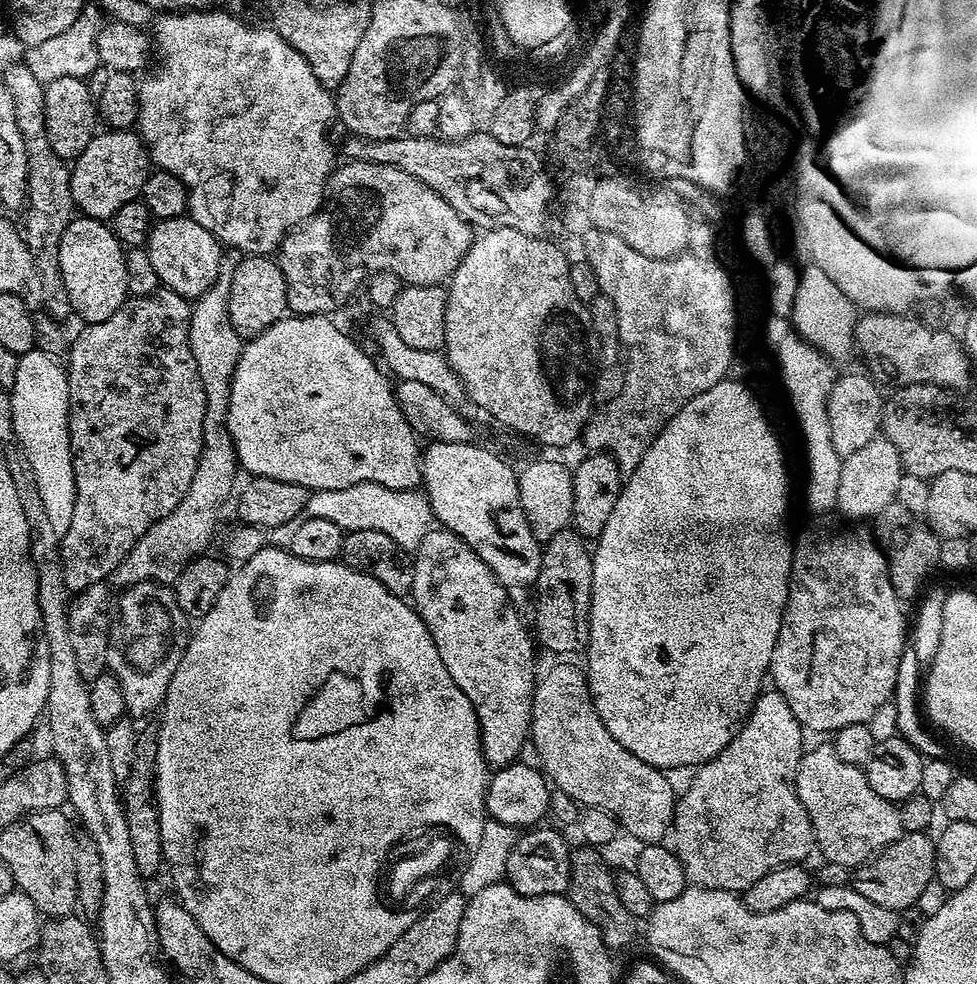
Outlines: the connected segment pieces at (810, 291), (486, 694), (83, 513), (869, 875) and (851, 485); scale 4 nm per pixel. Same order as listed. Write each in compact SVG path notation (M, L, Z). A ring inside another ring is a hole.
M808 271L798 279L790 323L796 327L795 335L821 356L832 362L844 360L854 352L854 305L823 272Z
M430 530L426 534L426 538L422 538L422 542L414 549L414 555L411 557L412 561L412 573L414 574L414 582L412 583L412 590L410 593L411 603L414 605L417 612L420 613L420 617L424 619L424 624L430 630L430 634L434 638L434 646L438 646L438 655L442 657L442 666L446 666L446 670L450 674L450 678L454 678L454 682L458 686L458 690L462 690L462 694L466 694L466 698L470 698L470 706L474 706L474 710L476 711L476 717L478 718L478 722L480 723L480 745L482 746L482 750L484 751L484 760L488 764L489 769L497 770L500 768L506 767L508 764L517 763L520 751L523 750L524 745L529 743L530 740L530 729L532 727L532 692L536 688L536 681L538 679L537 673L532 673L532 640L533 637L530 635L528 637L528 632L524 629L524 624L520 621L520 616L518 613L512 609L512 604L508 601L508 595L510 595L509 589L505 587L505 585L500 583L499 578L497 578L493 572L486 566L486 562L482 562L482 558L478 558L478 554L476 551L468 545L462 538L458 538L453 534L453 532L449 532L447 530Z
M159 287L155 292L146 294L145 296L133 296L125 299L122 307L114 314L110 314L110 318L106 318L106 322L98 322L97 324L89 324L81 327L81 332L77 334L76 340L71 341L70 347L66 353L66 371L68 374L68 437L70 438L70 454L72 455L72 465L74 466L74 518L70 518L70 530L66 530L66 534L60 537L60 563L64 569L64 585L68 587L69 593L79 594L85 588L91 588L93 584L99 584L107 581L107 576L111 577L116 571L116 567L128 557L129 550L136 545L141 538L149 532L149 530L157 524L162 518L166 518L166 514L170 514L170 510L174 510L174 506L178 506L178 502L182 502L182 498L186 494L186 490L190 490L190 482L194 482L194 474L198 470L198 462L200 455L204 449L204 415L206 414L206 394L204 393L204 383L198 374L198 366L194 362L194 354L190 350L190 314L192 313L192 304L185 300L183 296L174 294L166 287Z
M909 832L901 836L898 842L894 842L884 852L872 857L866 864L859 865L851 873L850 887L862 894L863 897L874 902L878 906L886 906L886 910L903 912L906 908L911 908L916 903L918 894L922 894L922 889L930 886L930 882L936 874L936 841L928 832Z
M874 438L862 446L862 450L854 450L854 454L843 457L838 474L835 511L841 512L848 520L868 520L893 507L898 478L902 475L898 452L888 440Z

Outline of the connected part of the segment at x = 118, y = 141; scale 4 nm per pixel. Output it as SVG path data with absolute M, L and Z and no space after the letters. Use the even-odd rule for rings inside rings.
M125 129L101 131L73 161L69 173L73 203L92 219L111 219L119 206L139 197L149 168L150 157L137 133Z

